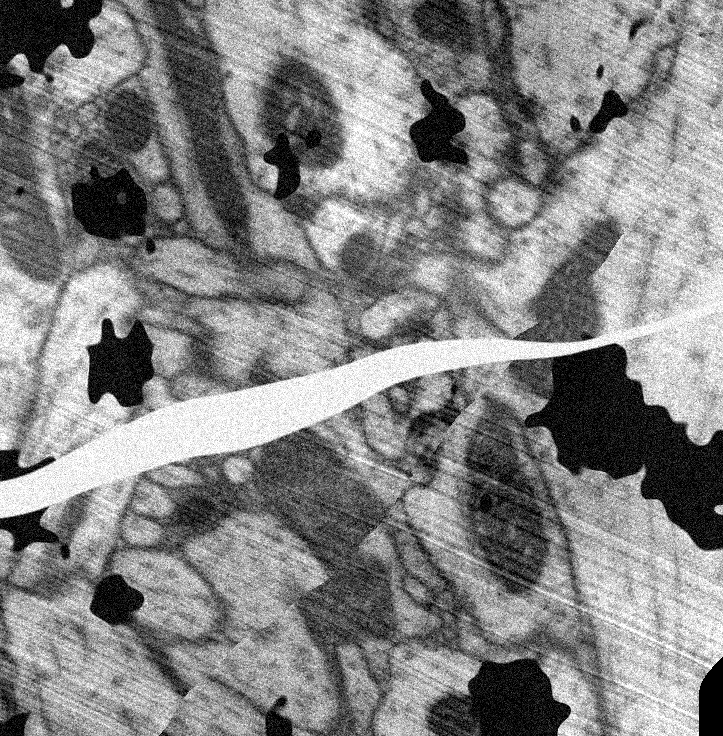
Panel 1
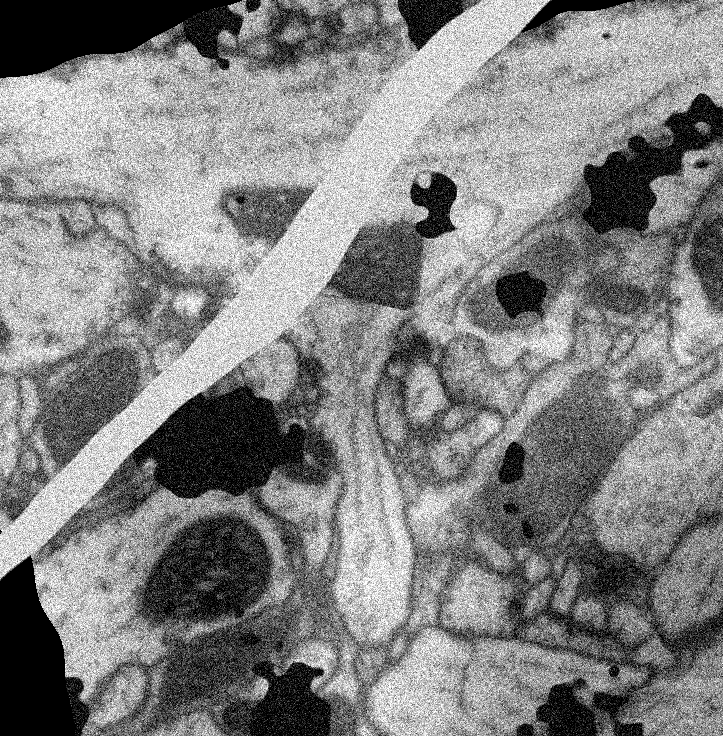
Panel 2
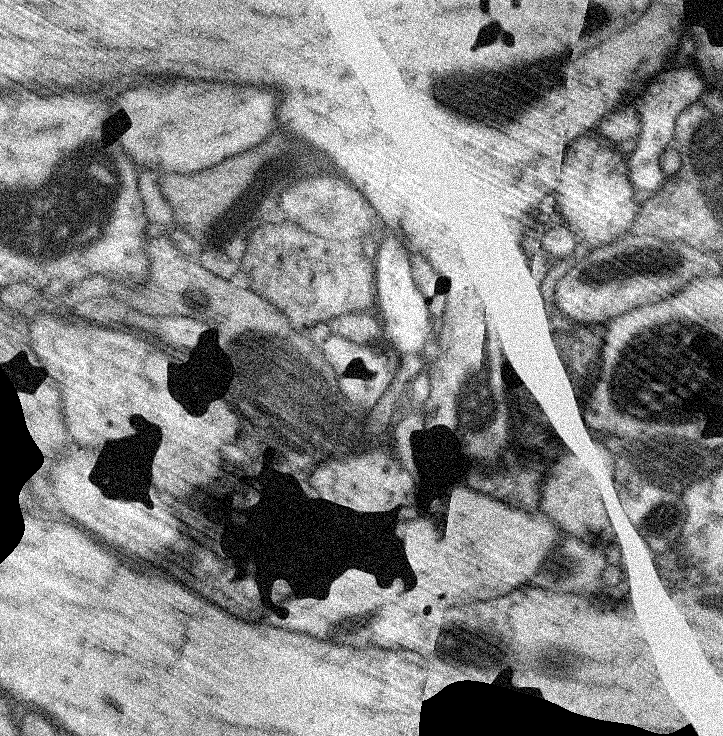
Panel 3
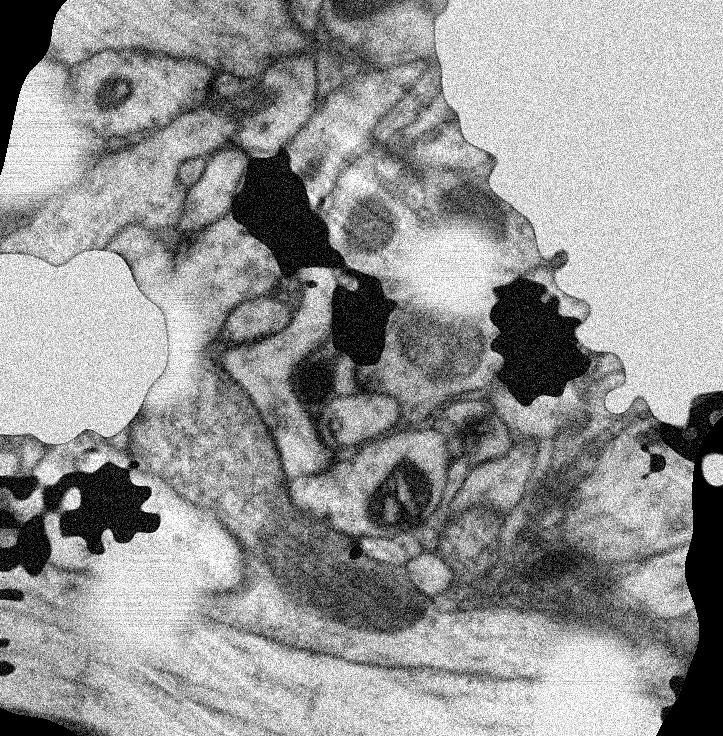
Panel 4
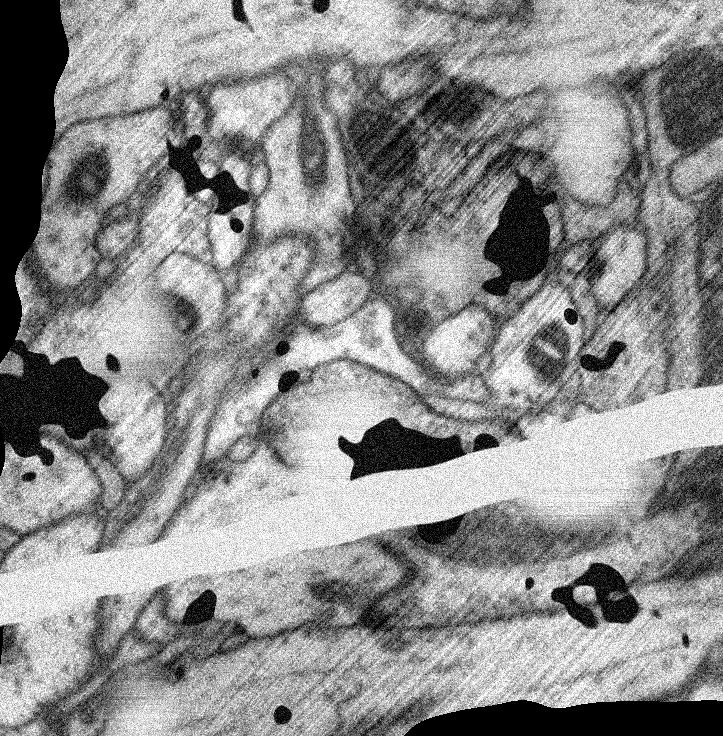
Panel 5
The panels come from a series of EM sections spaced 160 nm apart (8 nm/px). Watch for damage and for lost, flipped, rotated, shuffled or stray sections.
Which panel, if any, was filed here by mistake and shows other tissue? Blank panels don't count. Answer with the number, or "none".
none

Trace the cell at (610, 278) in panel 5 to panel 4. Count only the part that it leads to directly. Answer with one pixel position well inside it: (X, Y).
(498, 484)

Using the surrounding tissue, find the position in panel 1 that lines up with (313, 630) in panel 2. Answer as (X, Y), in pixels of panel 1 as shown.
(211, 198)

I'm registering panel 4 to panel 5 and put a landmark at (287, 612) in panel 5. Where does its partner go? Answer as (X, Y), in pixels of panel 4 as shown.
(74, 548)

